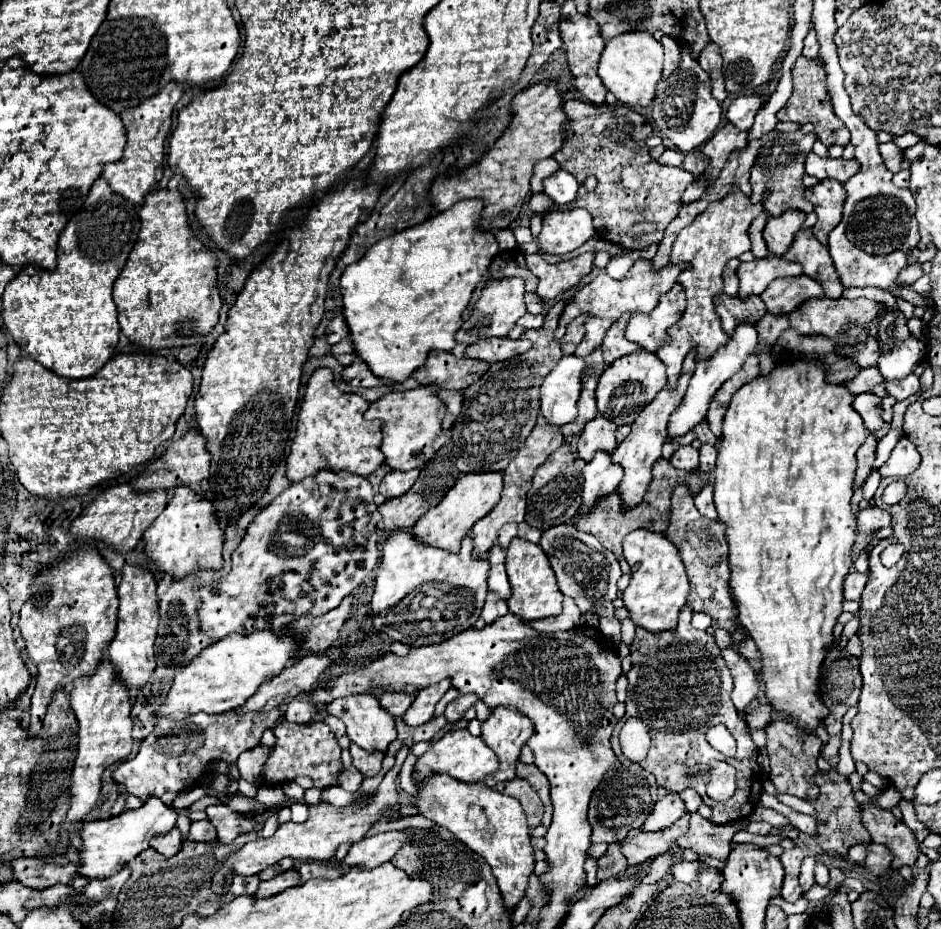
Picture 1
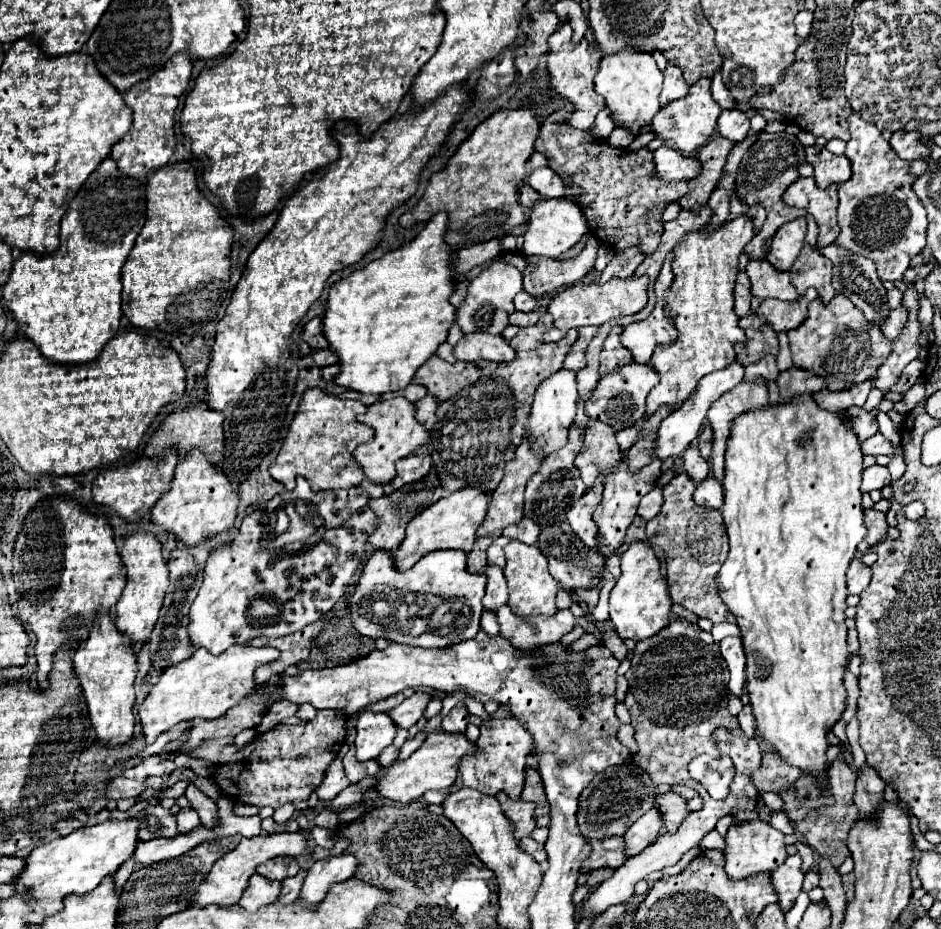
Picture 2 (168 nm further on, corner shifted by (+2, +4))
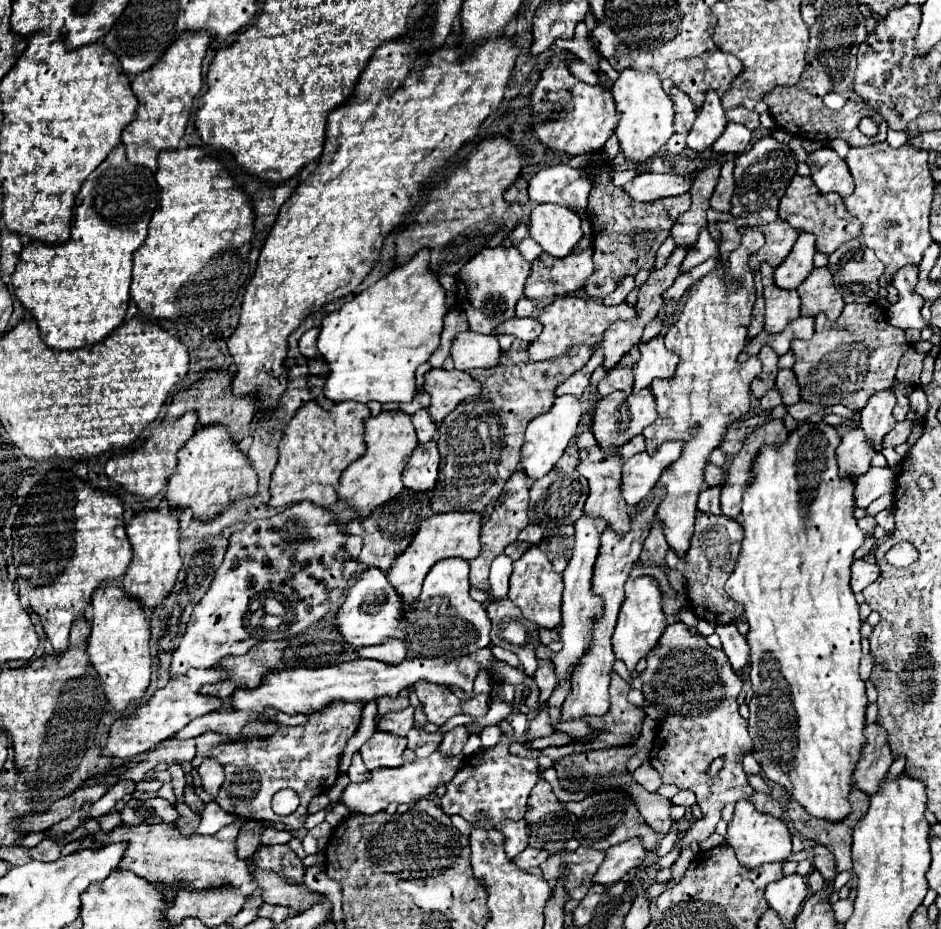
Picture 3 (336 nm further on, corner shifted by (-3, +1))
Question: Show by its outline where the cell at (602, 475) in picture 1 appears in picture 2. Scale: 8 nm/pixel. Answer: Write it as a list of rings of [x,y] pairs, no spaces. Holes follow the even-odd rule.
[[[595,486],[567,514],[567,522],[571,524],[573,532],[581,538],[581,542],[587,548],[597,546],[597,540],[595,540],[597,526],[593,526],[593,512],[601,502],[601,492],[603,492],[603,486]]]

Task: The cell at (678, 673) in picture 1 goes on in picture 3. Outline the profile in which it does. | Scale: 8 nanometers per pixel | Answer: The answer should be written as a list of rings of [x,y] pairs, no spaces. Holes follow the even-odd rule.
[[[682,621],[668,625],[656,647],[646,655],[646,661],[648,667],[640,673],[644,681],[642,693],[646,701],[664,713],[658,719],[660,731],[656,747],[650,751],[650,765],[660,773],[662,783],[674,783],[678,789],[694,791],[702,809],[702,817],[688,831],[678,833],[676,843],[680,849],[686,849],[694,841],[700,843],[714,833],[726,803],[750,799],[754,793],[742,771],[742,759],[754,751],[748,721],[740,717],[736,703],[742,681],[732,671],[726,653],[710,647],[696,627],[686,627]],[[714,757],[726,757],[726,765],[720,777],[710,783],[704,771]]]

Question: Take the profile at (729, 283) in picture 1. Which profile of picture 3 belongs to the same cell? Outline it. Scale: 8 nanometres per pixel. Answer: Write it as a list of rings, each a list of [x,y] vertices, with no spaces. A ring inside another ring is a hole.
[[[758,297],[752,309],[752,321],[750,321],[750,329],[748,329],[748,337],[756,337],[764,327],[764,297]]]

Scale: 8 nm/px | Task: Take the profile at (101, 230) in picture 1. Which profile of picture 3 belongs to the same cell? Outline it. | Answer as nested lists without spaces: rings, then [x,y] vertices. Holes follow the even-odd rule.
[[[118,145],[84,181],[76,195],[74,223],[70,239],[64,245],[48,247],[42,241],[28,243],[18,259],[12,285],[14,295],[38,323],[42,341],[54,351],[74,351],[90,347],[106,339],[124,321],[130,303],[132,253],[144,243],[148,223],[158,203],[158,183],[146,167],[136,167],[126,161],[124,145]]]

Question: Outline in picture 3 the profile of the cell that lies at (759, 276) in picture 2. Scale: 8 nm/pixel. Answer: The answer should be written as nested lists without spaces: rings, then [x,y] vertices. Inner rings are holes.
[[[762,263],[760,265],[762,283],[764,283],[764,299],[766,299],[766,313],[764,313],[764,331],[766,333],[780,333],[788,321],[800,315],[800,297],[796,291],[784,291],[774,285],[774,267]]]

